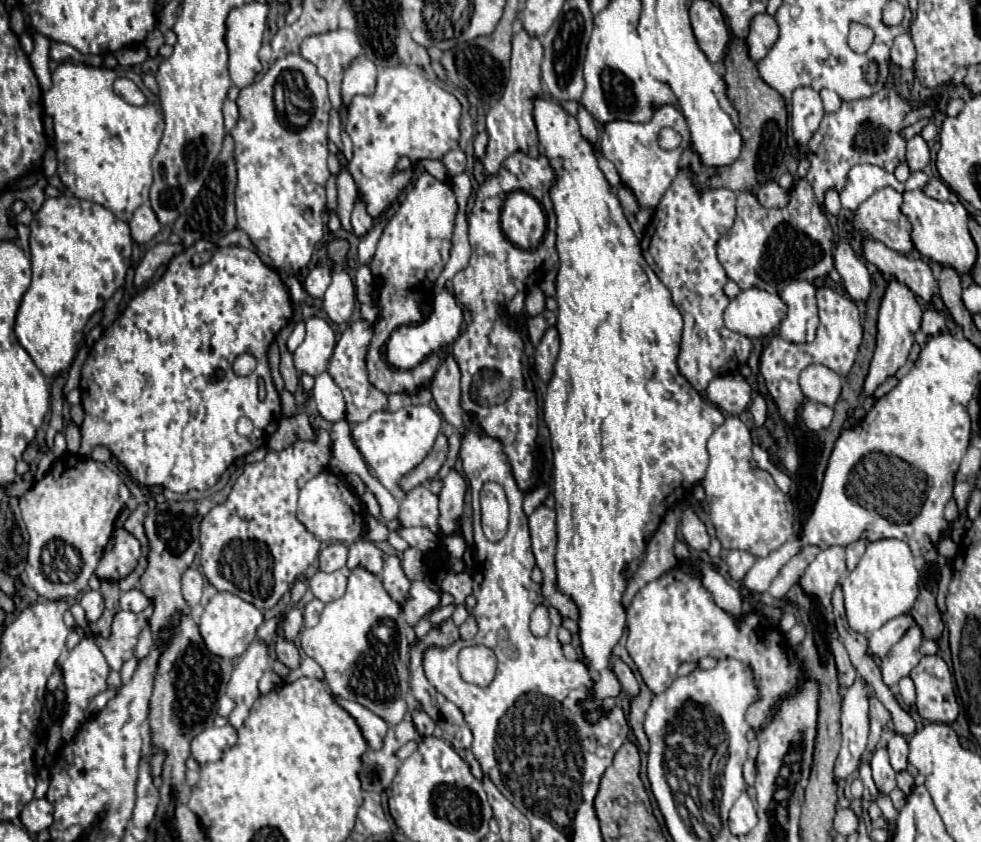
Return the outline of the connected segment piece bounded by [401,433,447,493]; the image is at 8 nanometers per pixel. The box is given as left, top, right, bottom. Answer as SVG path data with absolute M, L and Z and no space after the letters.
M441 433L433 445L433 451L429 451L429 455L413 471L409 471L405 479L401 479L401 489L409 493L413 487L431 481L445 463L445 457L447 457L447 437Z

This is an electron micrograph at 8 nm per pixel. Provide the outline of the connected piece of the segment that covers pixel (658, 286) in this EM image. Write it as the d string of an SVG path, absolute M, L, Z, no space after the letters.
M537 95L533 99L533 119L535 119L535 127L539 133L539 145L543 147L543 153L547 155L557 179L553 183L553 187L549 189L553 207L555 207L555 215L557 215L557 255L559 255L559 271L557 271L557 322L556 329L561 339L561 351L553 369L553 377L549 381L549 389L543 401L544 420L549 427L551 436L551 447L553 455L555 455L555 469L553 469L553 496L555 498L555 511L557 511L557 535L559 535L559 543L557 543L557 589L565 595L571 595L573 601L579 607L579 639L581 639L581 647L585 657L589 659L589 667L595 669L599 673L599 679L595 681L595 695L591 701L583 701L583 709L587 713L587 717L591 721L597 721L601 715L601 701L605 697L615 697L621 691L621 685L615 677L615 673L609 667L609 659L611 659L611 651L617 645L617 641L623 635L625 629L625 609L621 605L621 595L629 583L629 579L633 577L633 573L639 567L639 557L643 555L651 535L655 533L655 529L659 527L663 515L667 513L667 509L675 503L675 499L685 497L685 489L683 487L693 487L697 481L701 481L705 477L707 465L709 465L709 455L707 455L707 441L713 435L713 431L725 421L723 413L715 407L703 401L703 397L691 387L691 383L679 373L677 369L677 353L679 353L679 345L681 345L681 331L683 331L683 319L681 313L677 311L677 307L671 301L669 289L657 279L657 275L653 273L653 269L645 263L641 245L637 241L637 237L633 235L629 221L623 215L623 207L617 199L617 195L613 193L611 185L607 183L603 171L599 169L593 145L581 135L579 131L579 123L573 115L569 115L559 101L549 99L547 95Z

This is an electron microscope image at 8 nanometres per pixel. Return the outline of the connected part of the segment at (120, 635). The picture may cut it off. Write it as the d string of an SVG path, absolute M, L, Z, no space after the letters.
M149 605L143 613L133 611L119 611L111 625L109 639L97 637L97 645L105 655L109 667L121 667L127 659L133 657L133 649L137 645L137 637L141 629L147 625L149 615L153 613L153 605Z

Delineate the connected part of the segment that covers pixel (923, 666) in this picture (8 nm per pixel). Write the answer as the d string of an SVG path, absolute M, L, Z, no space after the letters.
M939 655L921 657L909 675L917 687L917 711L933 723L953 723L959 705L953 693L953 677L947 663Z

